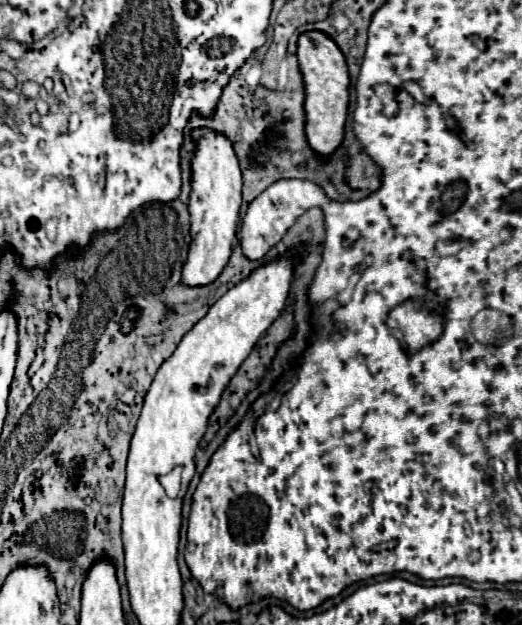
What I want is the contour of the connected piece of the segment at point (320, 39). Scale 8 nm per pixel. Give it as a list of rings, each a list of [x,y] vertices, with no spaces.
[[[308,31],[302,33],[298,39],[298,61],[304,75],[304,89],[306,89],[306,141],[310,149],[322,159],[330,161],[338,145],[344,141],[344,123],[348,115],[348,67],[342,51],[338,45],[328,39],[324,33]]]

